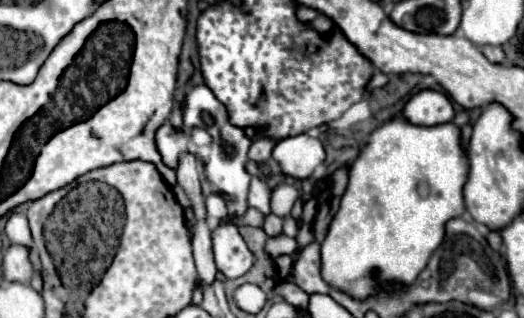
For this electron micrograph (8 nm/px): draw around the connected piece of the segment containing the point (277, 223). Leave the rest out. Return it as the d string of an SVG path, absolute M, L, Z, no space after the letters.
M268 215L264 221L264 231L268 237L282 235L282 219L278 215Z

